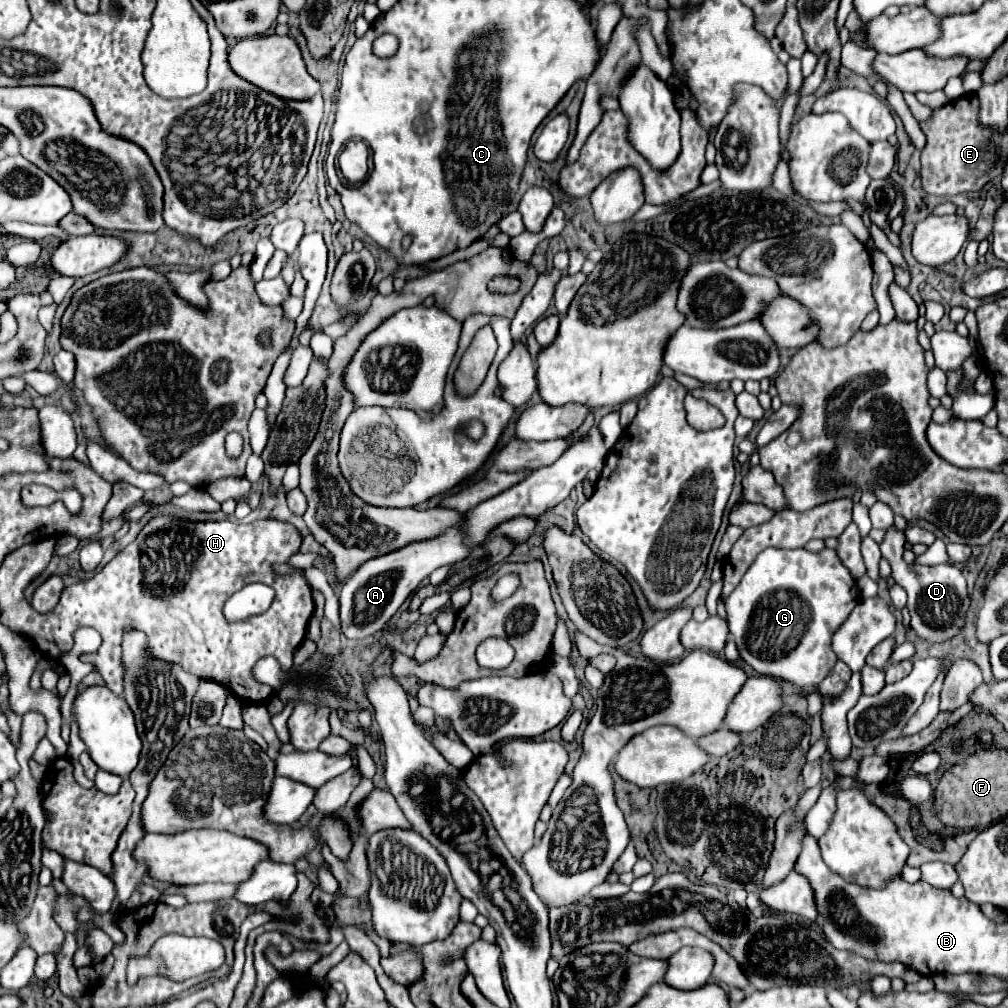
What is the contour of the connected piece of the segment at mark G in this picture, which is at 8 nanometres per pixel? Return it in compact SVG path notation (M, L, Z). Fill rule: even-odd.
M767 548L751 564L739 586L725 598L725 610L729 632L733 634L743 662L763 676L785 680L801 688L813 688L833 670L837 662L837 656L831 650L833 634L847 620L857 600L857 584L851 572L841 564L835 550L823 548L821 552L809 552L805 548Z

